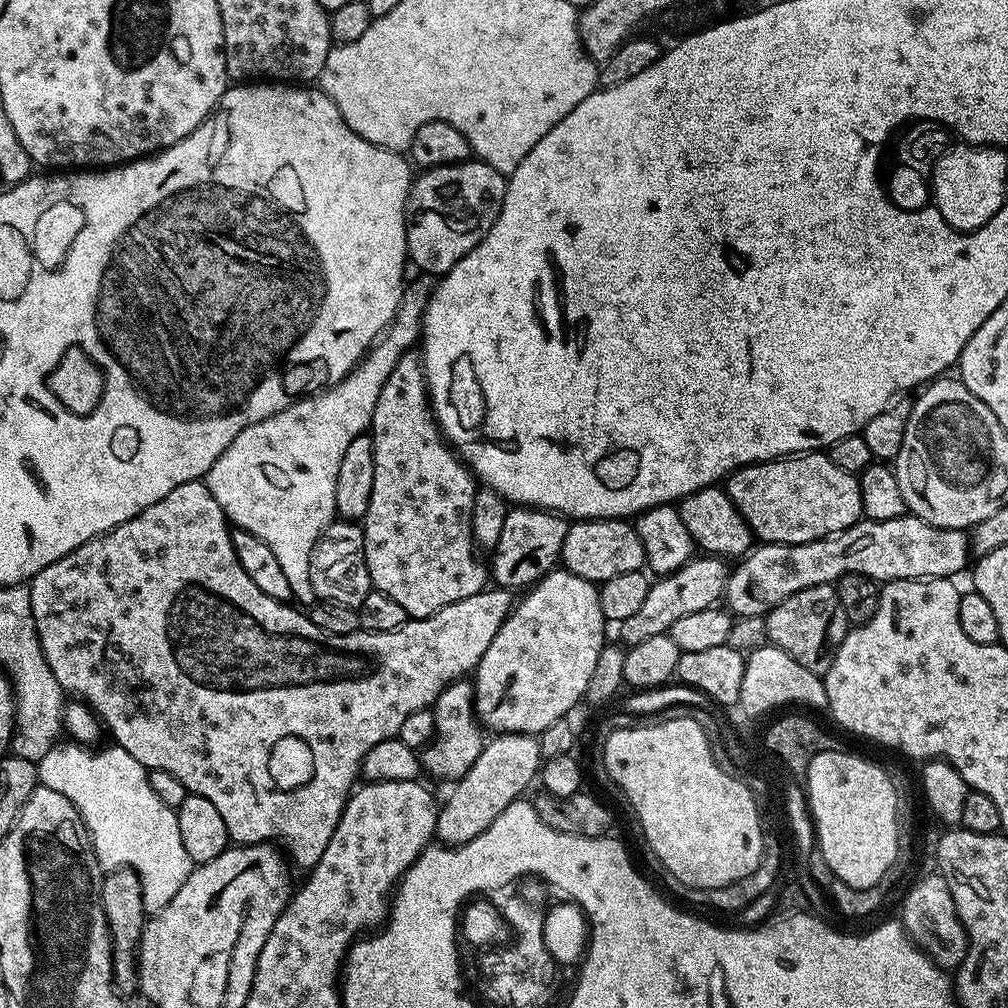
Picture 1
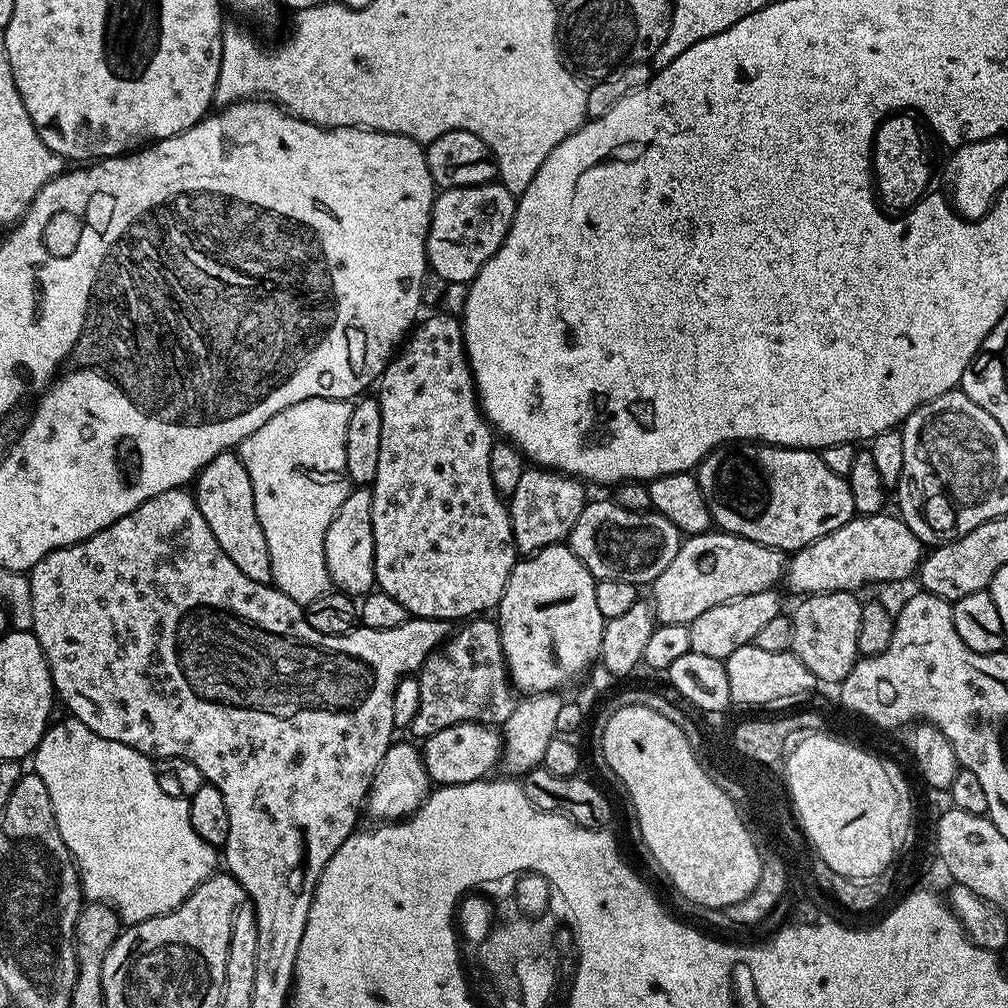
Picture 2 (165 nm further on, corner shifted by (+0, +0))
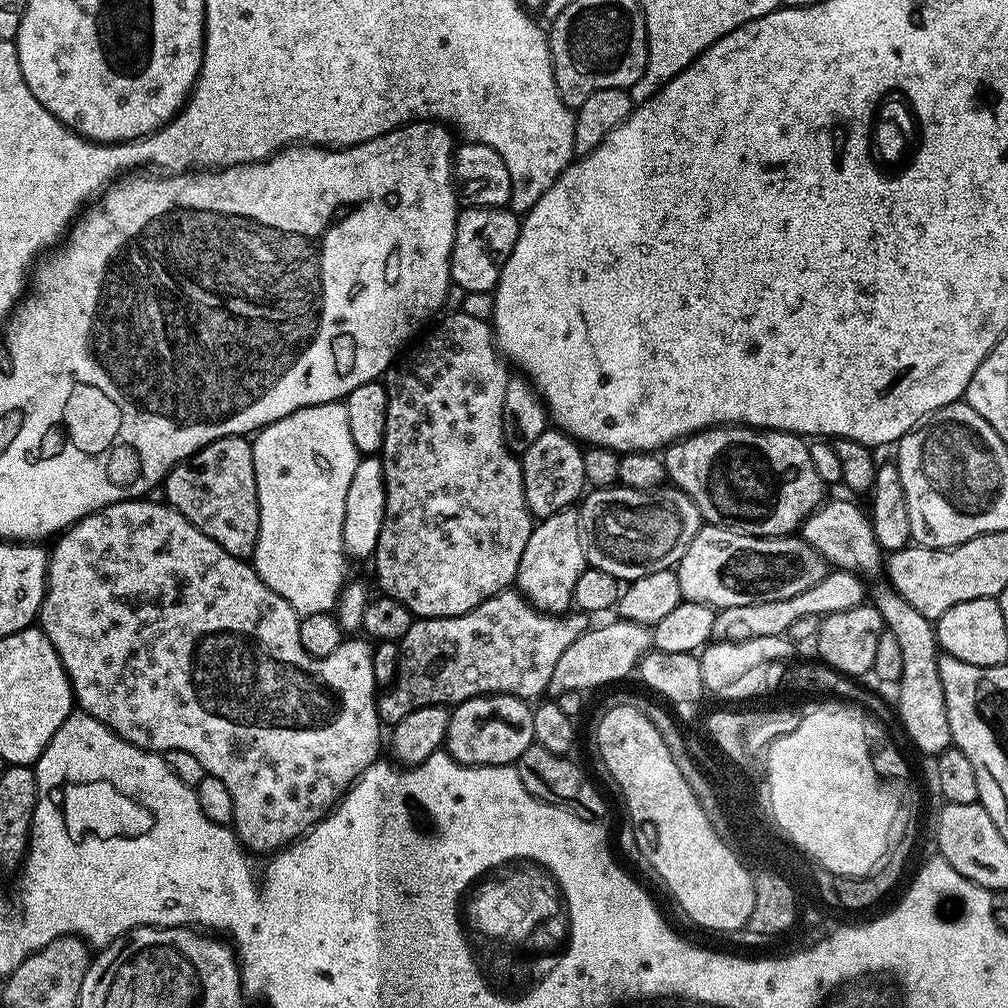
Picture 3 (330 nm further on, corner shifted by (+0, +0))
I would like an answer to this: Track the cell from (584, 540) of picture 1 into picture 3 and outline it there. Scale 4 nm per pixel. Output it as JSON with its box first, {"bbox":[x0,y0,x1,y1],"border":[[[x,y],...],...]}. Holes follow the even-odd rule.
{"bbox":[578,486,702,582],"border":[[[623,486],[597,488],[583,497],[578,515],[585,561],[621,582],[631,582],[658,570],[675,569],[682,554],[686,554],[686,546],[694,542],[694,534],[698,534],[702,527],[698,506],[675,486],[661,486],[650,490],[634,490]]]}

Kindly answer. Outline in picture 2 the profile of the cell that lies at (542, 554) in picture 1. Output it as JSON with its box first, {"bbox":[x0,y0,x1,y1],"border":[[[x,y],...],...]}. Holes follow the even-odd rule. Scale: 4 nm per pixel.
{"bbox":[506,466,586,557],"border":[[[539,466],[525,467],[514,494],[506,500],[516,551],[521,557],[533,556],[546,546],[565,543],[571,537],[574,522],[578,522],[578,514],[582,514],[586,503],[584,488],[581,481],[563,472]]]}

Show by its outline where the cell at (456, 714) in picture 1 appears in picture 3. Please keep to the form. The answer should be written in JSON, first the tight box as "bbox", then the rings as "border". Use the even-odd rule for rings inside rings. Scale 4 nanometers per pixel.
{"bbox":[376,590,589,725],"border":[[[516,590],[494,594],[486,598],[486,602],[474,606],[474,610],[466,610],[466,614],[413,619],[410,630],[406,630],[404,637],[398,641],[396,675],[391,684],[379,693],[376,701],[376,713],[380,716],[381,725],[397,724],[406,718],[406,714],[431,704],[455,706],[479,696],[518,696],[526,701],[531,701],[532,696],[543,697],[548,691],[558,658],[575,639],[589,630],[588,620],[589,617],[579,610],[563,614],[542,612]]]}

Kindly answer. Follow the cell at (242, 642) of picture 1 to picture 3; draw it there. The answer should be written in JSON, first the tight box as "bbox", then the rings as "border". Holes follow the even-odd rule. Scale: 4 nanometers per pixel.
{"bbox":[38,498,382,854],"border":[[[153,498],[123,500],[117,504],[111,504],[100,512],[90,514],[84,520],[77,520],[71,528],[66,528],[63,532],[59,533],[58,539],[55,541],[57,544],[54,546],[51,545],[50,548],[50,555],[48,558],[48,589],[46,590],[44,601],[40,607],[38,627],[41,632],[46,634],[46,638],[50,638],[50,642],[54,646],[54,650],[58,654],[62,666],[66,670],[68,680],[72,684],[72,694],[75,703],[78,705],[79,711],[90,714],[94,718],[98,718],[98,722],[105,724],[110,731],[115,732],[116,735],[122,737],[123,740],[129,740],[131,744],[136,744],[139,748],[146,748],[149,752],[163,754],[170,750],[186,750],[189,754],[194,754],[194,758],[198,758],[198,762],[202,762],[205,773],[214,778],[222,778],[226,790],[230,790],[230,798],[234,798],[234,818],[232,819],[232,824],[234,825],[236,835],[240,838],[240,843],[252,854],[255,854],[255,852],[275,854],[279,852],[281,848],[287,848],[292,841],[299,840],[300,837],[310,831],[319,820],[323,820],[324,817],[339,804],[340,799],[343,798],[345,792],[360,779],[360,775],[364,773],[371,764],[376,763],[378,757],[381,755],[380,731],[382,731],[382,725],[380,716],[376,713],[378,685],[374,678],[374,666],[372,665],[373,645],[364,638],[348,638],[340,643],[338,650],[334,650],[334,654],[321,657],[312,656],[304,649],[302,642],[298,638],[300,625],[297,617],[292,611],[290,602],[286,602],[286,598],[274,594],[274,590],[270,590],[270,586],[266,586],[262,582],[262,578],[256,573],[255,568],[252,567],[247,559],[231,556],[226,550],[222,550],[222,546],[218,546],[218,542],[206,538],[206,534],[202,534],[202,530],[198,530],[198,526],[191,524],[183,514],[178,510],[174,510],[167,502],[161,502],[159,499],[157,499],[158,501],[152,499]]]}

